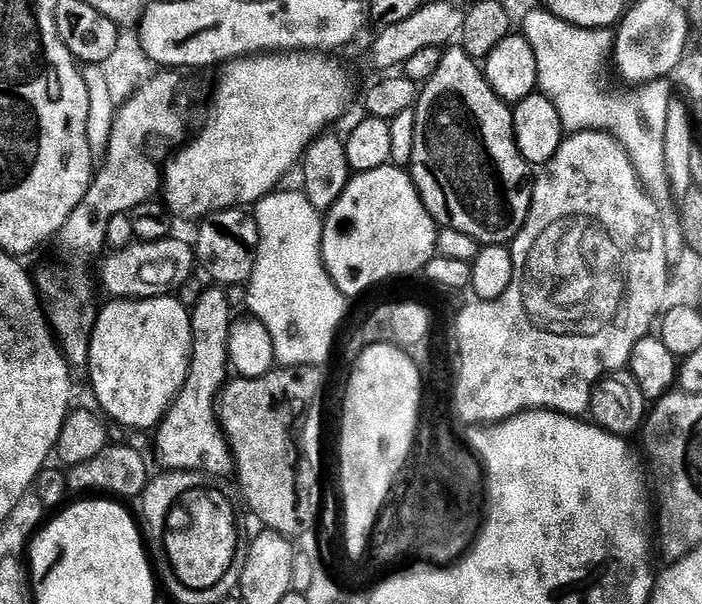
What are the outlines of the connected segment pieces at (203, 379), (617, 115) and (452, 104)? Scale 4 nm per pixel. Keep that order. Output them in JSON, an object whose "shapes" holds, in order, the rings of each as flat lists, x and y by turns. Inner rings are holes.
{"shapes":[[[211,286,212,288,208,288,204,292,204,297,201,298,200,301,197,302,196,308,191,309,192,313,192,364,188,368,188,377,186,378,186,382,184,383,184,389,181,390,180,393,177,394,176,399,172,402,172,407,169,408,167,414,165,414,163,420,160,421,158,427,155,429,154,435,156,435,156,460,161,465,159,466,164,470,171,470,174,472,202,472,205,476,215,476,217,478,227,477,227,472,230,473,234,468,234,457,232,454,232,449,229,445,228,438,224,434,224,429,220,423,220,417,218,415,218,401,226,387,229,383,230,375,228,376,228,372,230,373,230,361,228,359,228,339,230,338,230,330,232,329,232,325,234,323,234,315,232,316,232,304,228,301,228,296,223,287,220,286]],[[538,7,532,10,530,13,525,14,525,22,522,25,522,35,528,39,530,46,534,50,534,54,538,58,538,72,540,74,540,83,538,85,539,91,550,101,554,102,554,106,558,110,560,115,560,121,564,123,565,129,569,133,573,132,609,132,614,139,616,139,622,147,626,150,626,154,632,160,633,166,636,168,636,172,640,176,641,182,644,183,644,188,650,195,652,195,652,201,661,206,667,205,666,202,672,196,674,191,674,185,672,180,667,176,666,168,666,126,667,126,667,110,669,101,673,99,674,93,672,88,668,85,667,79,663,80,650,80,647,81,646,86,628,86,630,88,612,88,612,80,608,77,608,60,613,59,614,56,614,36,611,31,603,28,579,28,573,24,567,24,562,22,562,18,552,15,551,12,545,10,543,7]],[[449,47,443,53,441,65,423,85,416,102,417,126,410,175,426,210,441,229,461,231,476,239,481,246,508,246,523,232,528,215,532,212,534,168,520,152,513,109,508,101,492,89,477,57,467,47,456,47]]]}

